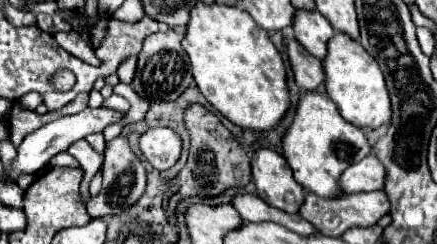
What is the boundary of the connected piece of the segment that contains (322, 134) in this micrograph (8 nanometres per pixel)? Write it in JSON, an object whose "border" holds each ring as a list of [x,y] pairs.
{"border":[[[301,90],[295,108],[295,118],[283,136],[283,156],[287,158],[295,180],[317,196],[337,196],[337,180],[341,172],[353,162],[365,158],[371,150],[367,136],[361,128],[341,120],[337,106],[321,90]]]}

